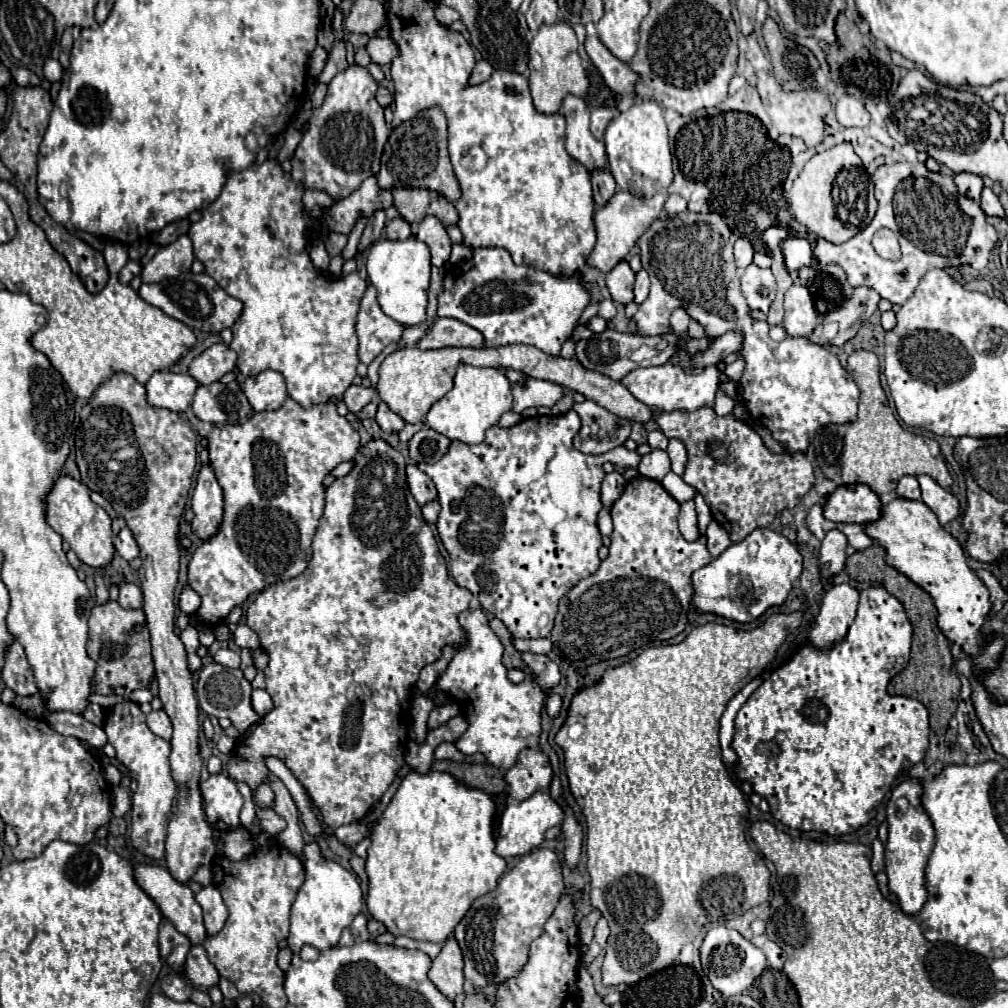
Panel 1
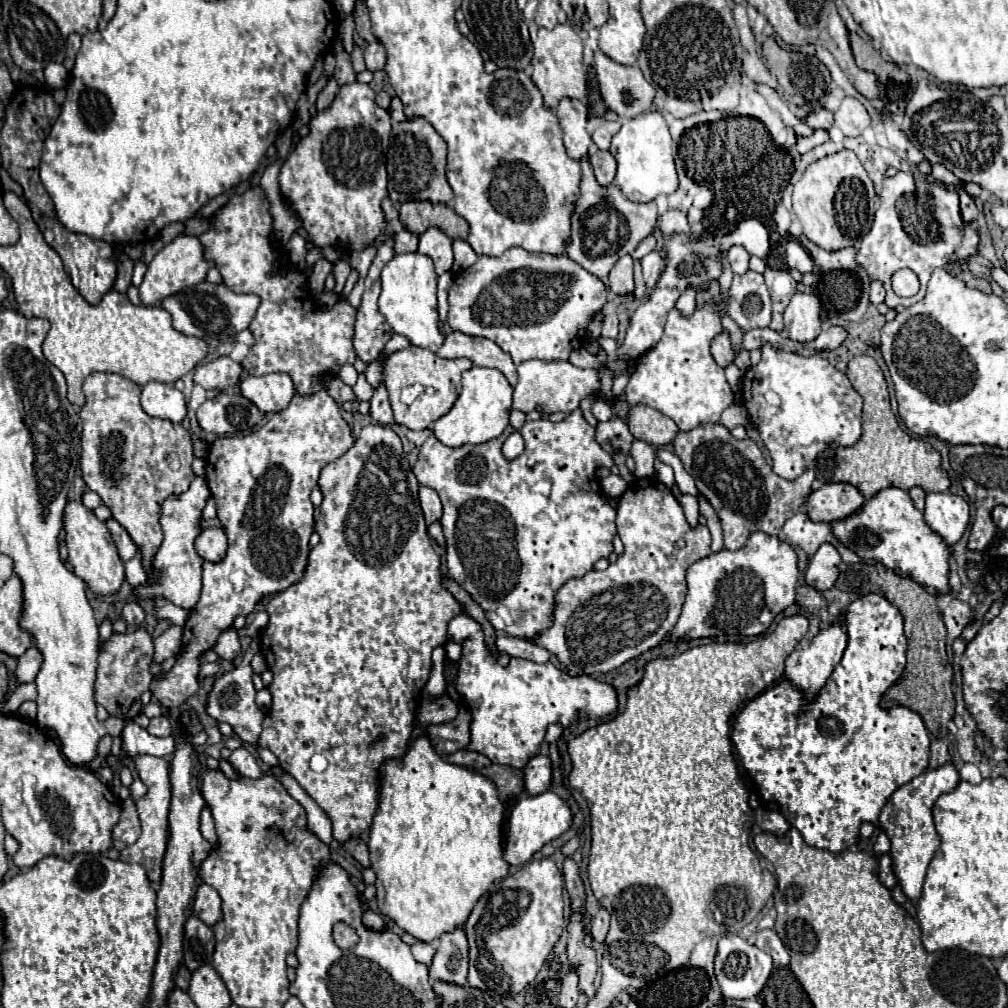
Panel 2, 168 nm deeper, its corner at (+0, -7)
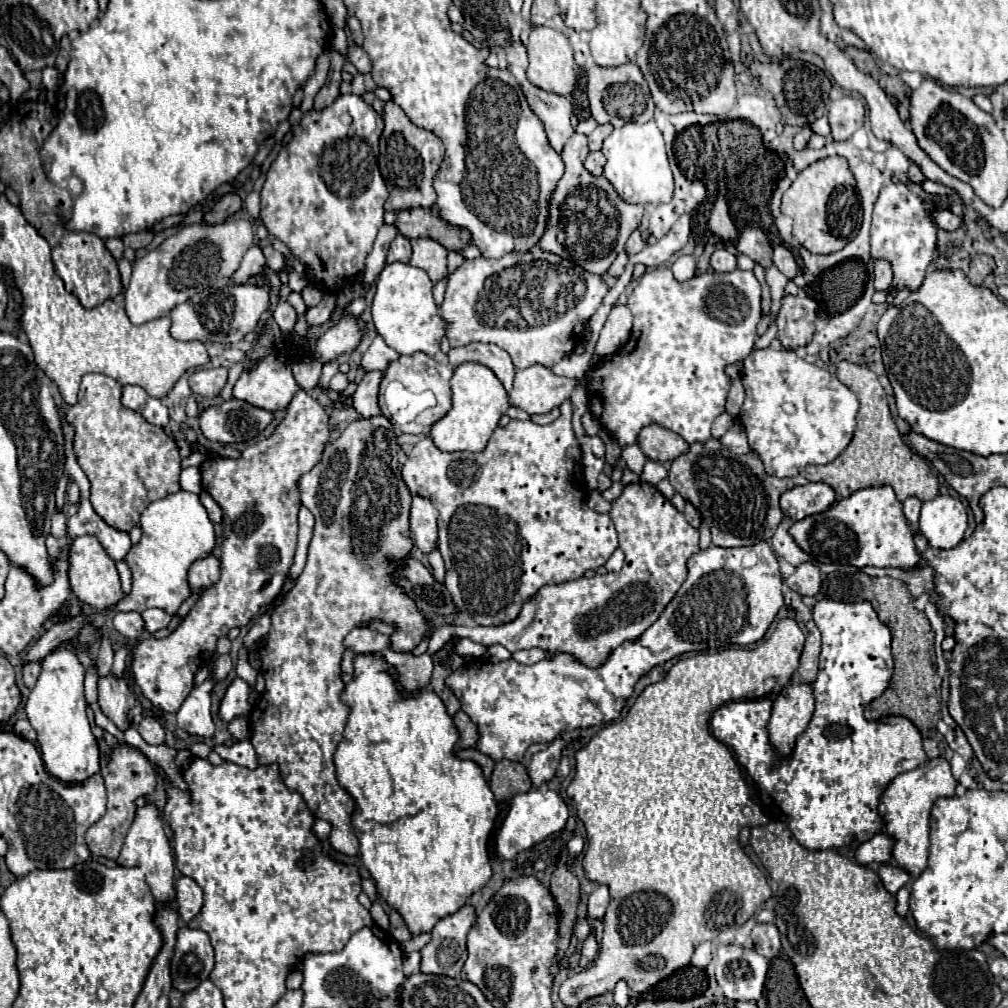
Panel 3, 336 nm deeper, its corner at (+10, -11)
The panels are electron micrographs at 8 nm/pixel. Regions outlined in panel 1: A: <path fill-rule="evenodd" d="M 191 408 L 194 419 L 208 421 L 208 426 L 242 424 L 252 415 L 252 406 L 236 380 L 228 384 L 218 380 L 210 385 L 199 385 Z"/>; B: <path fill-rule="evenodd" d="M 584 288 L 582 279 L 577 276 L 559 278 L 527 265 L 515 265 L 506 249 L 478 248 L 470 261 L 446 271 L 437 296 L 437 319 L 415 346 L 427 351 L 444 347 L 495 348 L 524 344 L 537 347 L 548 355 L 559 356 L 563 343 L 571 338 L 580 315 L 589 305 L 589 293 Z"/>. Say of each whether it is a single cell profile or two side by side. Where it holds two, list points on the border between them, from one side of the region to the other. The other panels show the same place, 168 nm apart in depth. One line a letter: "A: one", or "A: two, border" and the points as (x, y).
A: one
B: two, border (437, 318), (457, 318), (469, 324), (481, 334), (485, 345)

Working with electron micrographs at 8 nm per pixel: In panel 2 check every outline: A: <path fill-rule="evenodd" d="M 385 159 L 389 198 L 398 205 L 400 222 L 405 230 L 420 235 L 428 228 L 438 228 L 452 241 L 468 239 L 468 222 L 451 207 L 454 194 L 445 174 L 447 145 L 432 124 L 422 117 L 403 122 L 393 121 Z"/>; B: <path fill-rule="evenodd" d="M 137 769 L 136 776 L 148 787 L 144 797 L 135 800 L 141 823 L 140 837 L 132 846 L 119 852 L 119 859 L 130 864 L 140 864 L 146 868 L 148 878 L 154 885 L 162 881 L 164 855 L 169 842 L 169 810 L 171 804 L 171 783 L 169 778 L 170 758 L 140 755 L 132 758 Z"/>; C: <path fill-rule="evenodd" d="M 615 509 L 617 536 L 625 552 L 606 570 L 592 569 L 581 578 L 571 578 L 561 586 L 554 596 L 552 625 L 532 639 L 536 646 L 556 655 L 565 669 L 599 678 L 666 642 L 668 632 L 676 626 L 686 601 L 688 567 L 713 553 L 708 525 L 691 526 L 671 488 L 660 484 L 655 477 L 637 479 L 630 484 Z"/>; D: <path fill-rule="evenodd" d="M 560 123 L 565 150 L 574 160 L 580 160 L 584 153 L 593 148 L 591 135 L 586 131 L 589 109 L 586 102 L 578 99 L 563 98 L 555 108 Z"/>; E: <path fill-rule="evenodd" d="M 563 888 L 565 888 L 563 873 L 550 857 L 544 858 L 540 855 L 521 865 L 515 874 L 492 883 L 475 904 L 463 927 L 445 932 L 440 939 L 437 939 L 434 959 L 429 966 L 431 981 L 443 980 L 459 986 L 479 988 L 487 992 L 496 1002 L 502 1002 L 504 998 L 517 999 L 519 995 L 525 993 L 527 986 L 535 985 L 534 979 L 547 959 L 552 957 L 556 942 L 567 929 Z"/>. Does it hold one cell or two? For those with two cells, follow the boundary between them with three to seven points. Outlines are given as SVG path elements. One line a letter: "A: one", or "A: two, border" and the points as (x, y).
A: two, border (397, 204), (413, 199), (427, 199), (433, 202), (450, 204)
B: one
C: one
D: one
E: two, border (463, 927), (462, 929), (468, 942), (467, 984)

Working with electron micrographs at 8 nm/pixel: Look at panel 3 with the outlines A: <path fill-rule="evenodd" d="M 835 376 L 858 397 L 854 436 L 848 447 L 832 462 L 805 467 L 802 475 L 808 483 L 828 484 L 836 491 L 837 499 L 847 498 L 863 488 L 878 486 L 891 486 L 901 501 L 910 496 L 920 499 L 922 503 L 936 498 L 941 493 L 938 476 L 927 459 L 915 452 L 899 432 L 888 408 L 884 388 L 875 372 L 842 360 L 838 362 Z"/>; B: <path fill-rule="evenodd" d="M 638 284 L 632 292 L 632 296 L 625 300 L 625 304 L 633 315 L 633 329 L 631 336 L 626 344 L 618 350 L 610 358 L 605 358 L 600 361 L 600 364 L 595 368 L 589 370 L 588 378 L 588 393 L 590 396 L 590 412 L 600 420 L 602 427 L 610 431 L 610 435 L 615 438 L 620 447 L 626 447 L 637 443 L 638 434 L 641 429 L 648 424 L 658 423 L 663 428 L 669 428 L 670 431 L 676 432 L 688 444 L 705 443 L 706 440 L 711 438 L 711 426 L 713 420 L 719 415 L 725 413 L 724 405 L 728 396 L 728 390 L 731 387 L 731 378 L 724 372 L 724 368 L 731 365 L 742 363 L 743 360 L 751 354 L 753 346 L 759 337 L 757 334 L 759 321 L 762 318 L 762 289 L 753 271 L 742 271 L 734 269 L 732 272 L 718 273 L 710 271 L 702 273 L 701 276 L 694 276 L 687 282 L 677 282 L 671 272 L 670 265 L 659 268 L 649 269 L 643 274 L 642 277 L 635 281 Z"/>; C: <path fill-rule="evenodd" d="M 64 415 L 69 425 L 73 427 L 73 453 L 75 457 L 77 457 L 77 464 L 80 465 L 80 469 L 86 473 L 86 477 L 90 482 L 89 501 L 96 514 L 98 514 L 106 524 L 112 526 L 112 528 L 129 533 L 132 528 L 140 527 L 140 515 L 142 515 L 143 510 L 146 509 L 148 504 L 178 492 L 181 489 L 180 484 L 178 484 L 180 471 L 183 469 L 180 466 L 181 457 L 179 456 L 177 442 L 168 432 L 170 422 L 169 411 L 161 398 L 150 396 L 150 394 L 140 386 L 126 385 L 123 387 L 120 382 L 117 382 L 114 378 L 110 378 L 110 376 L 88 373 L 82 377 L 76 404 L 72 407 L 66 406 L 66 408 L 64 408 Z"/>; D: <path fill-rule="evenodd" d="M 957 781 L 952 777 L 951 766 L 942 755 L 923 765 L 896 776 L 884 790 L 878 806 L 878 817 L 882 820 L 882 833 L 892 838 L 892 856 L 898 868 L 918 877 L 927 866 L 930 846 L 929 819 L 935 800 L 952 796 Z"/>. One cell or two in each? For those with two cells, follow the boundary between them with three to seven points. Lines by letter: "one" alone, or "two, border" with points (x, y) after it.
A: one
B: one
C: two, border (123, 387), (120, 401), (126, 407), (137, 411), (150, 423), (167, 430)
D: one

